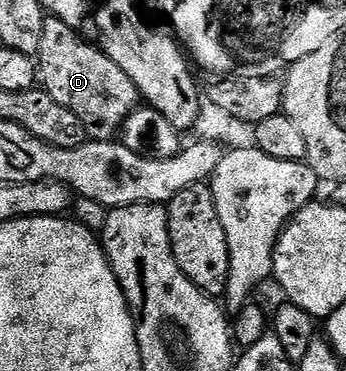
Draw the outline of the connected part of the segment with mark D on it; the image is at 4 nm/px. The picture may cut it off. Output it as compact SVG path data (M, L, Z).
M46 18L43 37L35 56L40 86L59 105L71 109L83 121L90 140L109 141L120 132L125 118L139 106L135 81L107 57L100 46L80 39L78 28L67 25L62 19Z

